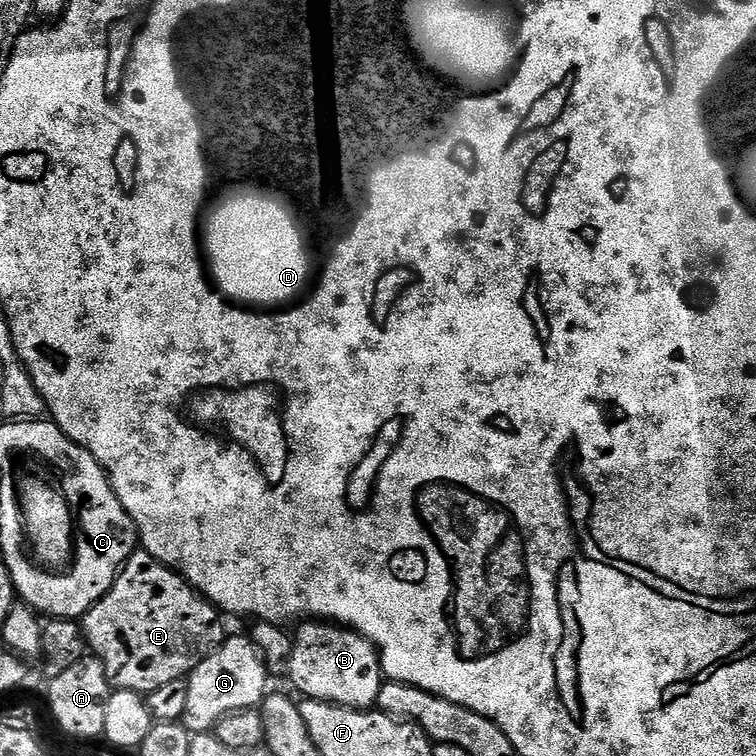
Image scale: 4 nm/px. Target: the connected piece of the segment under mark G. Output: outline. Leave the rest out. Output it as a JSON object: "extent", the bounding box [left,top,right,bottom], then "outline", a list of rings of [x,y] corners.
{"extent":[182,635,270,734],"outline":[[[229,635],[187,677],[190,702],[186,702],[186,714],[182,721],[184,727],[193,734],[208,734],[222,717],[232,712],[259,709],[270,692],[268,680],[268,665],[264,663],[255,642],[247,635]]]}

